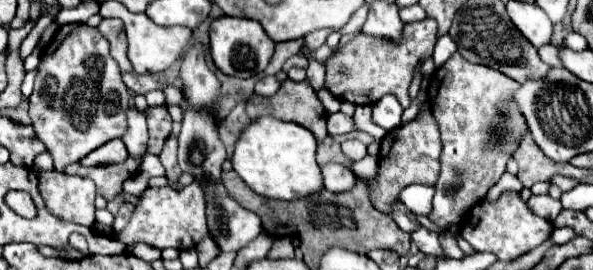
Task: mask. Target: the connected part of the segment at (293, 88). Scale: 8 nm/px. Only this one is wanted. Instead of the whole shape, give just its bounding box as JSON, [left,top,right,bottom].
[247,80,327,142]

